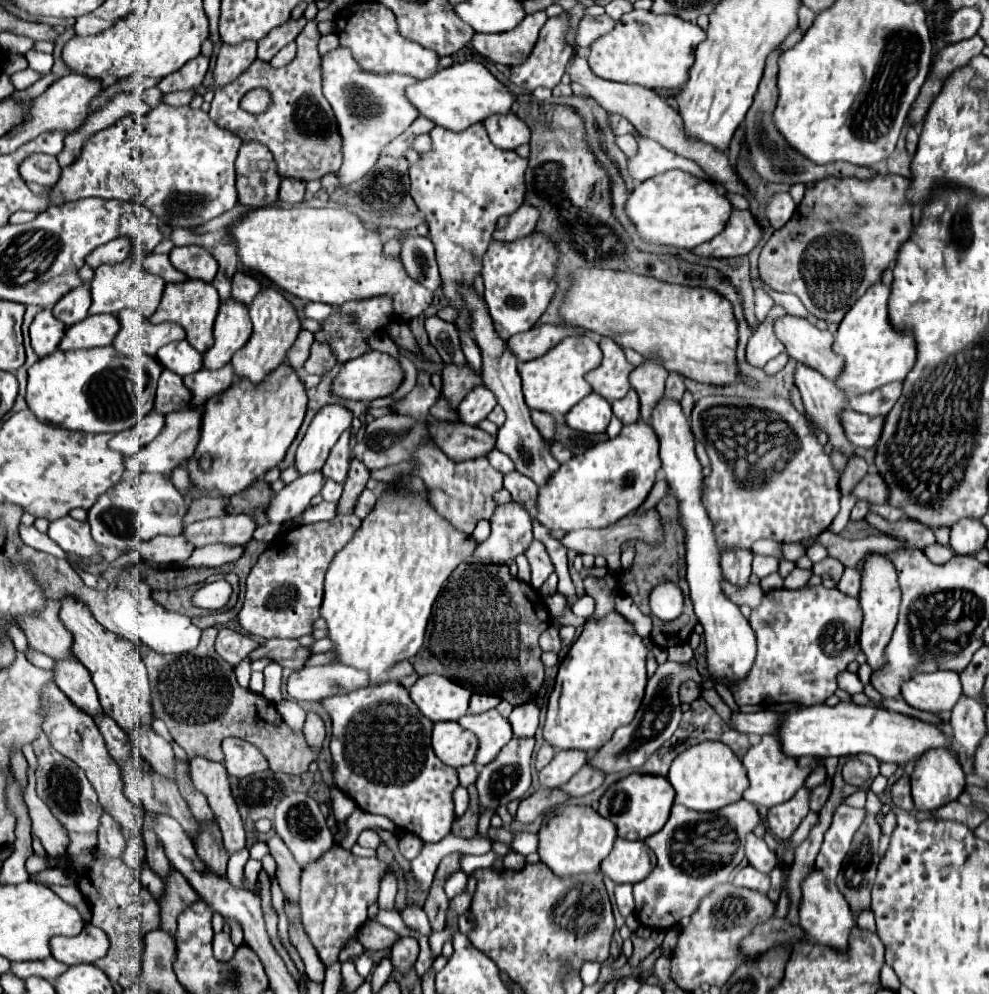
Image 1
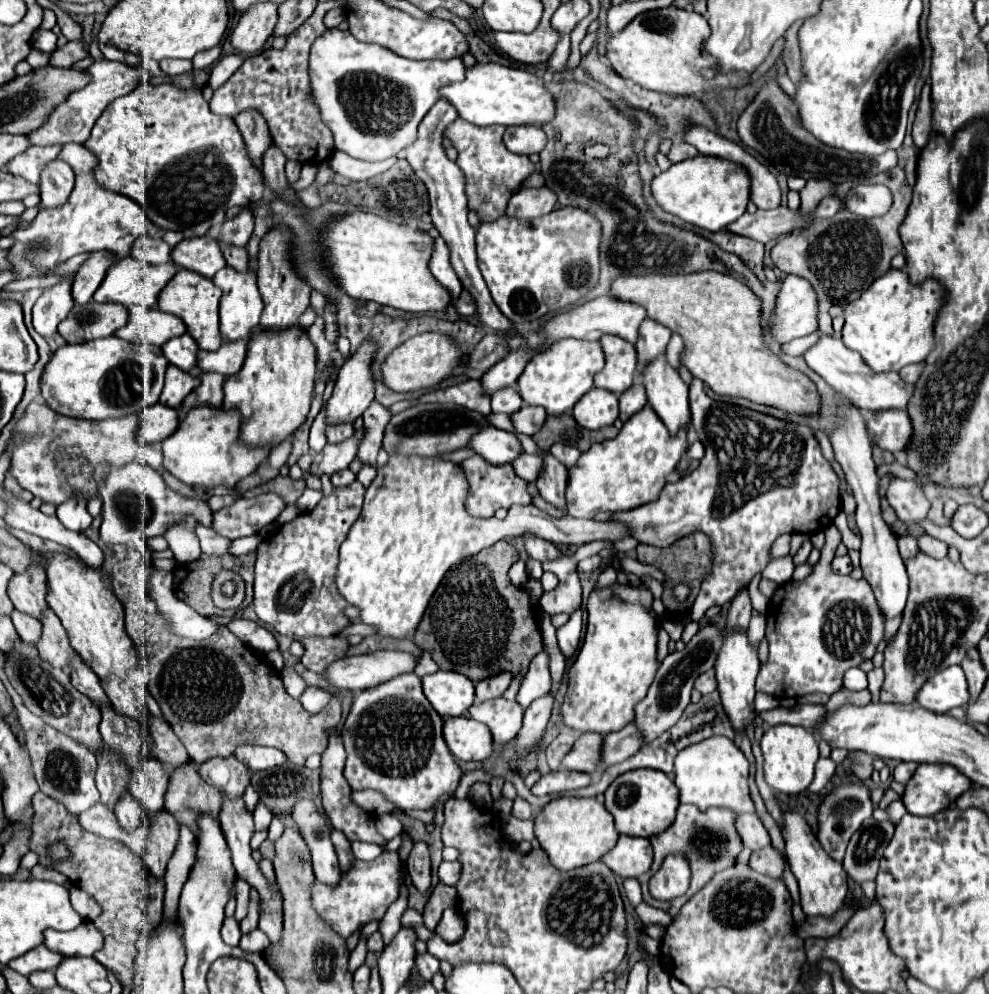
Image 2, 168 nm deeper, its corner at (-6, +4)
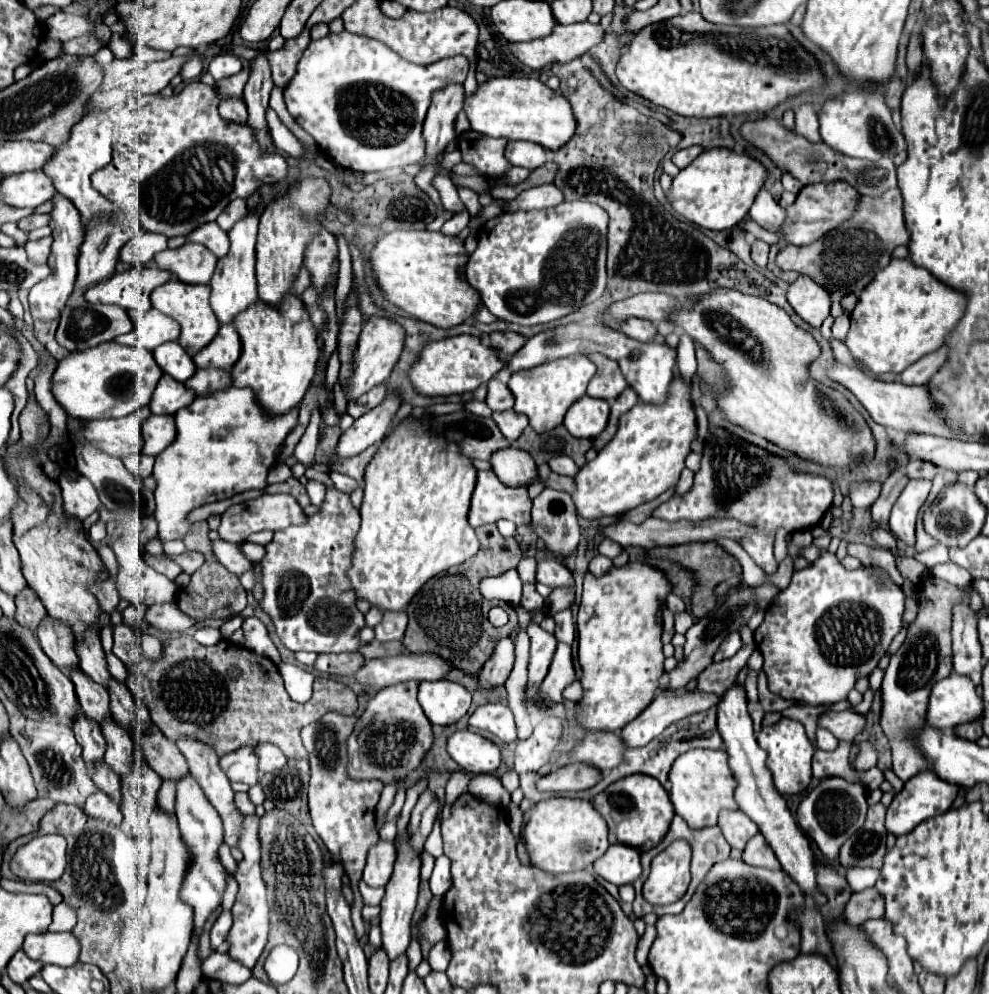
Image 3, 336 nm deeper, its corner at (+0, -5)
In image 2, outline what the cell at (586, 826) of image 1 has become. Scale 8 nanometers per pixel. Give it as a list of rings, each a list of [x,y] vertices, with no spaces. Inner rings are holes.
[[[555,798],[535,818],[535,836],[559,870],[573,870],[601,860],[619,838],[613,816],[597,798]]]

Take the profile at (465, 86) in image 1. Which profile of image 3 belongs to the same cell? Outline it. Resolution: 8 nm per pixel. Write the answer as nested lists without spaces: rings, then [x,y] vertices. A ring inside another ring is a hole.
[[[533,77],[489,79],[475,91],[475,95],[465,99],[465,111],[471,129],[477,133],[485,133],[489,137],[505,137],[511,141],[525,139],[539,143],[549,151],[561,149],[577,131],[577,119],[569,99]]]

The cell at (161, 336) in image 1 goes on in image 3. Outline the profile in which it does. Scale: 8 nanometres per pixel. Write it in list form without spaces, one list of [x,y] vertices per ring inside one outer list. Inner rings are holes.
[[[149,309],[147,313],[128,311],[128,315],[133,319],[133,330],[115,338],[115,341],[122,345],[145,347],[153,351],[161,343],[177,341],[179,337],[177,321],[169,319],[165,313],[157,309]]]

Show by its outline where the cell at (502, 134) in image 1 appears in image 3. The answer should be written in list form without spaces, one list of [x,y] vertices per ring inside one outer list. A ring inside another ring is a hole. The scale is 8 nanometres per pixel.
[[[509,141],[505,149],[505,157],[509,159],[511,165],[519,165],[533,171],[547,161],[549,153],[545,147],[531,141]]]

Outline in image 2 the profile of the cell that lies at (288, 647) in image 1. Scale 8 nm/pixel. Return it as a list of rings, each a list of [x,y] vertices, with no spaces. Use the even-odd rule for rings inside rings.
[[[313,636],[313,638],[301,638],[299,642],[305,648],[301,662],[307,670],[313,670],[313,672],[321,672],[333,660],[343,658],[349,648],[347,638],[341,638],[341,636],[331,636],[331,638],[315,638]]]

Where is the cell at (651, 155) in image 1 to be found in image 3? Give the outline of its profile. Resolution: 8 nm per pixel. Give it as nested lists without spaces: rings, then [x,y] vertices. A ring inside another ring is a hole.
[[[693,145],[693,147],[687,147],[687,149],[681,149],[681,151],[677,151],[675,155],[673,155],[673,163],[679,167],[679,169],[685,169],[699,153],[703,151],[703,147],[701,145]]]

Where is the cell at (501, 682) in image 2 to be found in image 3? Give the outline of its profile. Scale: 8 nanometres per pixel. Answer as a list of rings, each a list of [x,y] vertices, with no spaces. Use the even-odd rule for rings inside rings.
[[[501,639],[497,641],[493,655],[489,657],[489,661],[485,661],[479,679],[483,687],[495,687],[495,685],[503,685],[513,669],[513,641],[511,639]]]

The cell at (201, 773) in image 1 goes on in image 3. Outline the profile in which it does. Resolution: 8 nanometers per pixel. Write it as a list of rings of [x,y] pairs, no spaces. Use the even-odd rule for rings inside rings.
[[[245,745],[227,753],[219,761],[221,769],[231,781],[259,781],[259,767],[257,767],[257,753],[255,747]]]

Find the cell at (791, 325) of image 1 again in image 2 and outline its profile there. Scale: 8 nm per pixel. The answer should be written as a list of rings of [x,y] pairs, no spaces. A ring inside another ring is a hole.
[[[821,334],[817,344],[811,346],[803,356],[811,370],[815,370],[833,390],[849,398],[861,410],[877,412],[877,410],[889,410],[889,408],[901,408],[901,410],[907,408],[907,400],[911,398],[913,384],[903,384],[897,372],[885,372],[885,374],[871,372],[871,368],[863,364],[863,358],[857,352],[849,350],[841,338]]]

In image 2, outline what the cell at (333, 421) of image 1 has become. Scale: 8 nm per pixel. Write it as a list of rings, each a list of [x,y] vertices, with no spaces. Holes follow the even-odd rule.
[[[365,342],[339,370],[335,390],[325,408],[325,426],[353,424],[373,402],[373,378],[369,368],[373,352],[375,344]]]

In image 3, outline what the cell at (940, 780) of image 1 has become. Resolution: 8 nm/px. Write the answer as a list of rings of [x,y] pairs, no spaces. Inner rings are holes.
[[[929,769],[917,773],[915,777],[911,777],[911,779],[905,783],[905,787],[903,787],[899,793],[895,793],[891,805],[887,807],[887,821],[885,821],[887,831],[893,833],[895,837],[913,831],[921,821],[945,813],[945,811],[953,805],[957,793],[959,793],[959,787],[953,785],[953,783],[947,783],[947,781],[939,779],[937,773],[933,773],[933,771],[929,771]]]

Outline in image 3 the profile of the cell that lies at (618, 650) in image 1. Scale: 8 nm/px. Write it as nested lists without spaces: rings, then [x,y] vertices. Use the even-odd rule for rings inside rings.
[[[627,563],[623,567],[611,567],[607,573],[627,573],[627,575],[593,575],[587,571],[583,581],[583,597],[577,613],[577,633],[579,633],[579,665],[581,665],[581,685],[583,699],[577,705],[577,723],[589,731],[621,731],[629,721],[633,721],[659,691],[659,677],[663,675],[663,605],[673,585],[667,575],[645,563]]]

